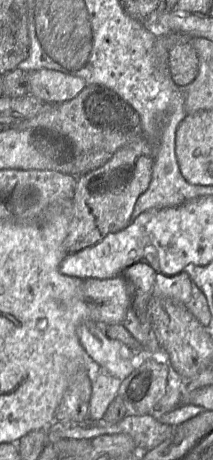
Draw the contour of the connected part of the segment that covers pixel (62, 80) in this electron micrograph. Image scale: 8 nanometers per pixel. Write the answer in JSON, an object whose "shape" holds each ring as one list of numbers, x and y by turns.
{"shape":[[55,70,29,72,30,95,47,103,63,103,76,97,88,84,84,79]]}

